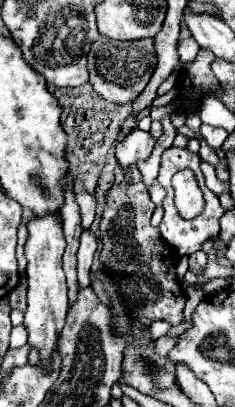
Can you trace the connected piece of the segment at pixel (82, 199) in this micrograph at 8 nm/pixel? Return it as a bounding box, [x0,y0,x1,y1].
[76,193,96,227]

